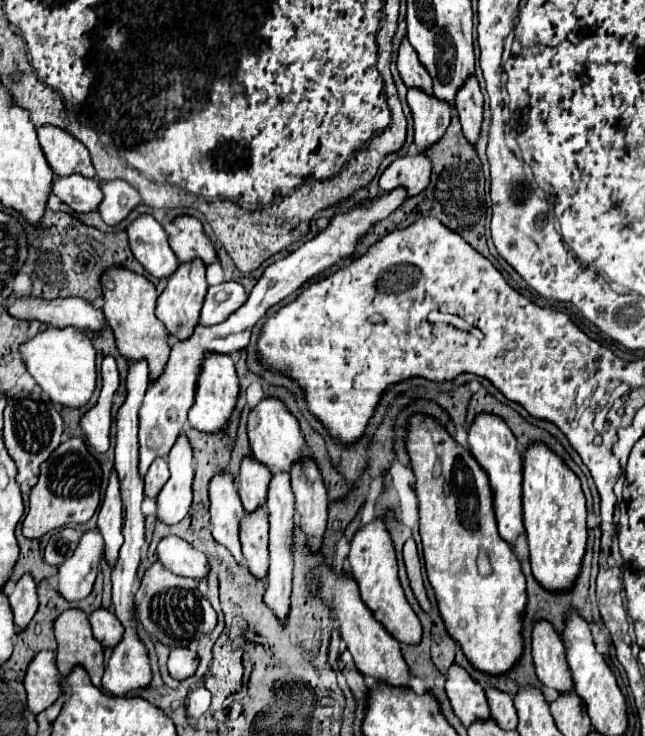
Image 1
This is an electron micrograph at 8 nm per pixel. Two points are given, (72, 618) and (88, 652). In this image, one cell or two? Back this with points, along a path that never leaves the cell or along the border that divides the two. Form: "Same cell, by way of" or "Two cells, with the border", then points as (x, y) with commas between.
Same cell, by way of (86, 652)

